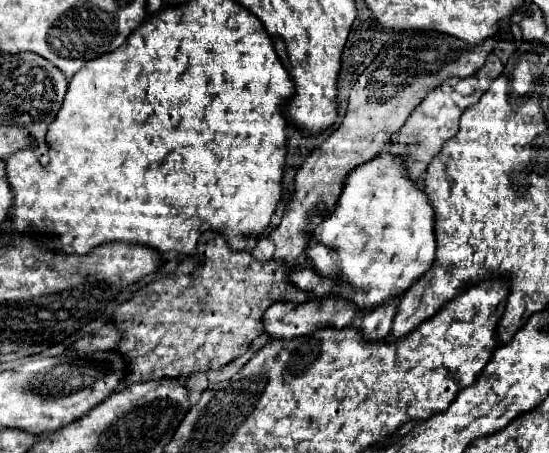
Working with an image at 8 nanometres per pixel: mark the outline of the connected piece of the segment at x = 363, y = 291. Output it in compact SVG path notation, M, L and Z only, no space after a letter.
M387 151L373 161L357 167L349 173L343 193L335 205L335 211L313 231L311 243L307 247L307 261L315 273L321 277L337 275L349 287L359 293L357 311L369 313L389 299L399 299L435 261L435 213L427 201L427 195L419 189L419 183L407 177L407 169L399 157Z

